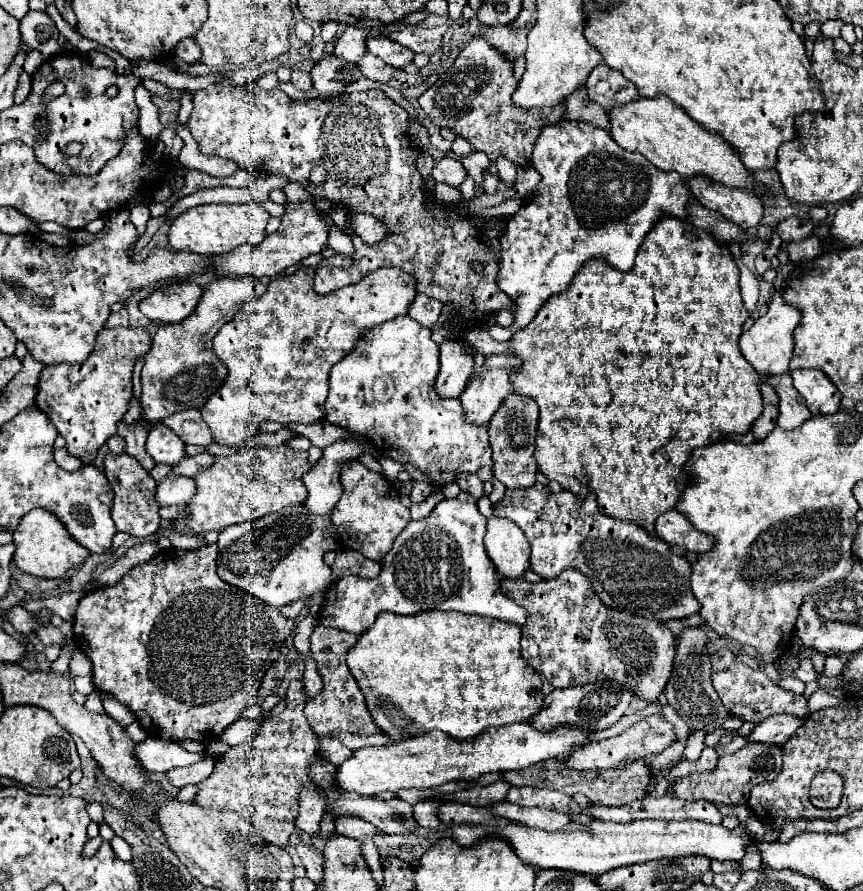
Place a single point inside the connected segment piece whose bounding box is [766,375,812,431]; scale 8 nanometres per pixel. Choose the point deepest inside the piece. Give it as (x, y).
(793, 412)

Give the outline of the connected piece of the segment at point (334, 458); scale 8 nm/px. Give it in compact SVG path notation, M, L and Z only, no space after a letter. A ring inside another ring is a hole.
M356 437L350 441L338 441L324 449L322 459L312 465L312 469L302 477L304 487L308 489L306 509L314 515L328 517L342 495L340 469L346 461L356 459L364 453L364 439Z

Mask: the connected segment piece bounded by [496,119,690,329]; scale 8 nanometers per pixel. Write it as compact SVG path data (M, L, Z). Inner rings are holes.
M562 119L556 125L544 127L534 145L532 167L542 175L542 181L526 207L508 219L506 233L500 237L500 271L496 283L516 303L516 311L512 313L514 329L526 327L548 297L566 291L584 261L600 257L618 271L630 271L636 251L652 225L664 215L684 219L684 203L688 203L690 197L690 191L678 173L660 171L640 153L620 149L610 133L586 121Z

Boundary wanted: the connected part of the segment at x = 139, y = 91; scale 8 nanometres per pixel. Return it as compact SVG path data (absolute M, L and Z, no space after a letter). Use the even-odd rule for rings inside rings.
M140 82L135 89L135 102L139 111L139 131L146 138L155 140L162 130L159 121L159 113L157 106L152 102L152 96Z

